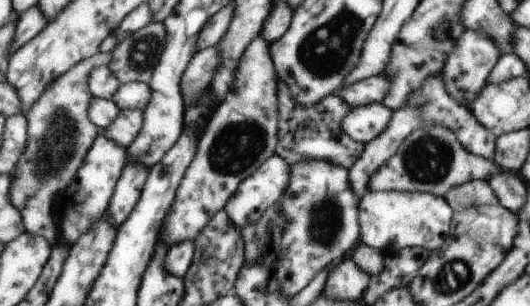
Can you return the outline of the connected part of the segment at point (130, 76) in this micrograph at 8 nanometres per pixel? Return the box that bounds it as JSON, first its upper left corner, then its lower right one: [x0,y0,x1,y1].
[108,22,166,84]

